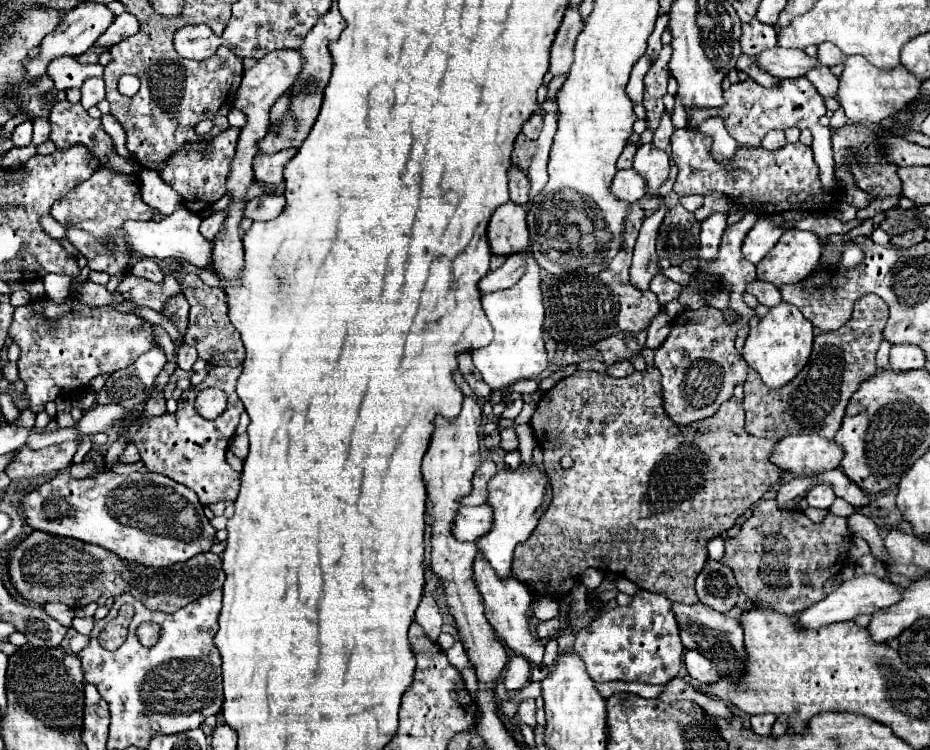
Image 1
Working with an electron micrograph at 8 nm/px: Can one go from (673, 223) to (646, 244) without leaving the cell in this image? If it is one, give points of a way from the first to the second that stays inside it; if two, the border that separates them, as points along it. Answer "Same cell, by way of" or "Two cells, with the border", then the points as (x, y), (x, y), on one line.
Two cells, with the border (658, 259), (656, 250), (658, 232), (666, 214), (668, 214), (668, 205), (665, 198)

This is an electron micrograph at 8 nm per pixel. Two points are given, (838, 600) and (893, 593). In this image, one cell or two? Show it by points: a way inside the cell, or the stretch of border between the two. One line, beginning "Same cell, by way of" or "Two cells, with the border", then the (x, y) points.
Same cell, by way of (881, 588)

